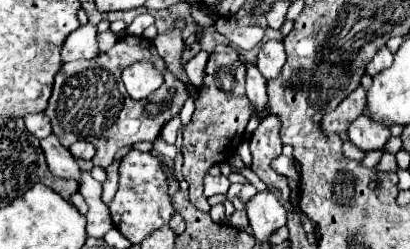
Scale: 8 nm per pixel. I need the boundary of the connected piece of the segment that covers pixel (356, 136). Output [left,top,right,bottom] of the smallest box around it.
[348,115,390,151]

